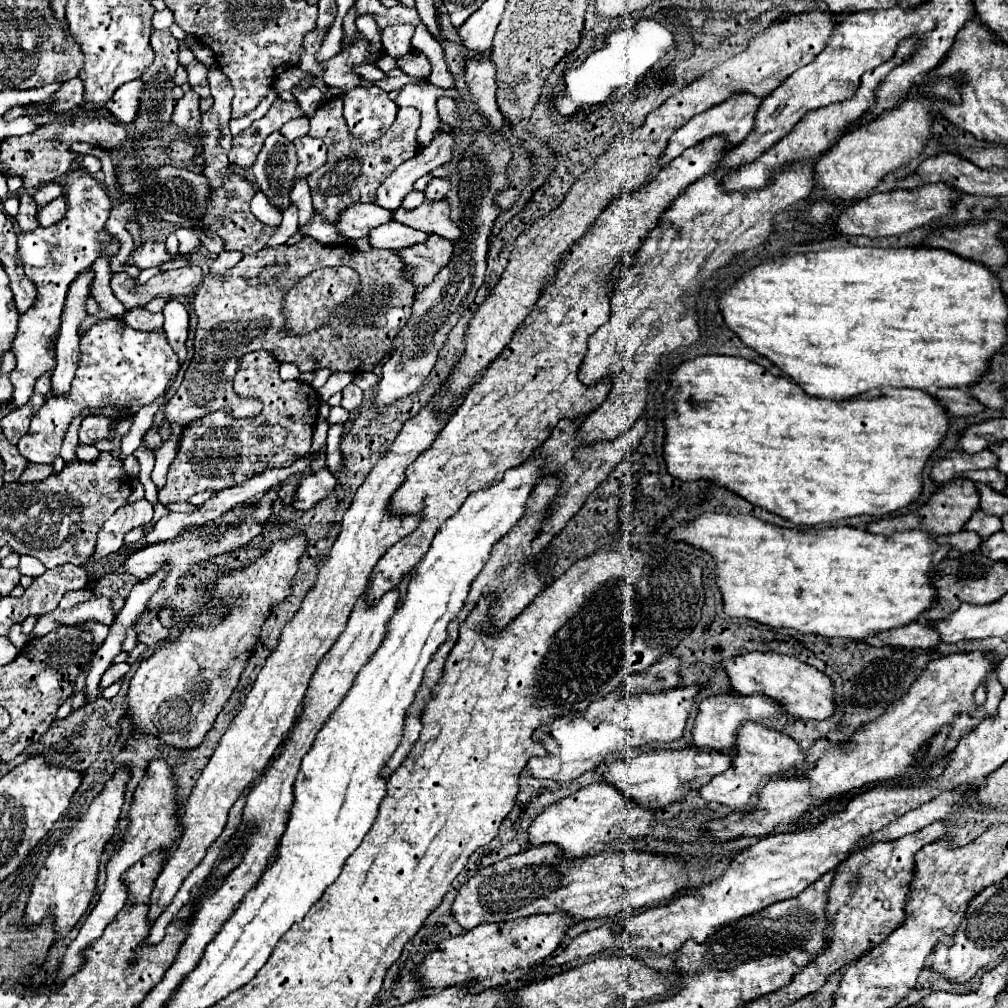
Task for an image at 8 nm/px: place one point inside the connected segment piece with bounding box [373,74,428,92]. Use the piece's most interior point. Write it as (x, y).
(392, 83)

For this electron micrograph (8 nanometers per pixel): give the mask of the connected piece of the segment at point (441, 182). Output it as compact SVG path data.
M432 178L432 182L424 190L426 200L438 200L438 198L446 196L446 192L450 190L450 186L452 186L452 182L448 178Z

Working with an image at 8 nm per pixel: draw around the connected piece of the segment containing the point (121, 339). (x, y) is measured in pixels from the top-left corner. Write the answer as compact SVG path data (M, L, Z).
M108 318L92 324L82 334L80 354L80 364L70 392L66 392L66 396L48 394L44 406L32 418L28 434L18 442L20 454L30 462L52 464L60 454L70 422L80 416L80 412L90 410L90 414L112 420L130 418L142 406L148 406L162 396L180 370L180 360L176 352L172 352L162 330L138 332L124 326L124 320L120 318Z

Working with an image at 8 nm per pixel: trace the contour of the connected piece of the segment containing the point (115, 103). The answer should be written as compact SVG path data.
M132 80L128 84L122 84L112 100L108 100L106 108L116 116L120 122L132 122L136 118L136 112L140 108L140 98L144 92L144 82L142 80Z

